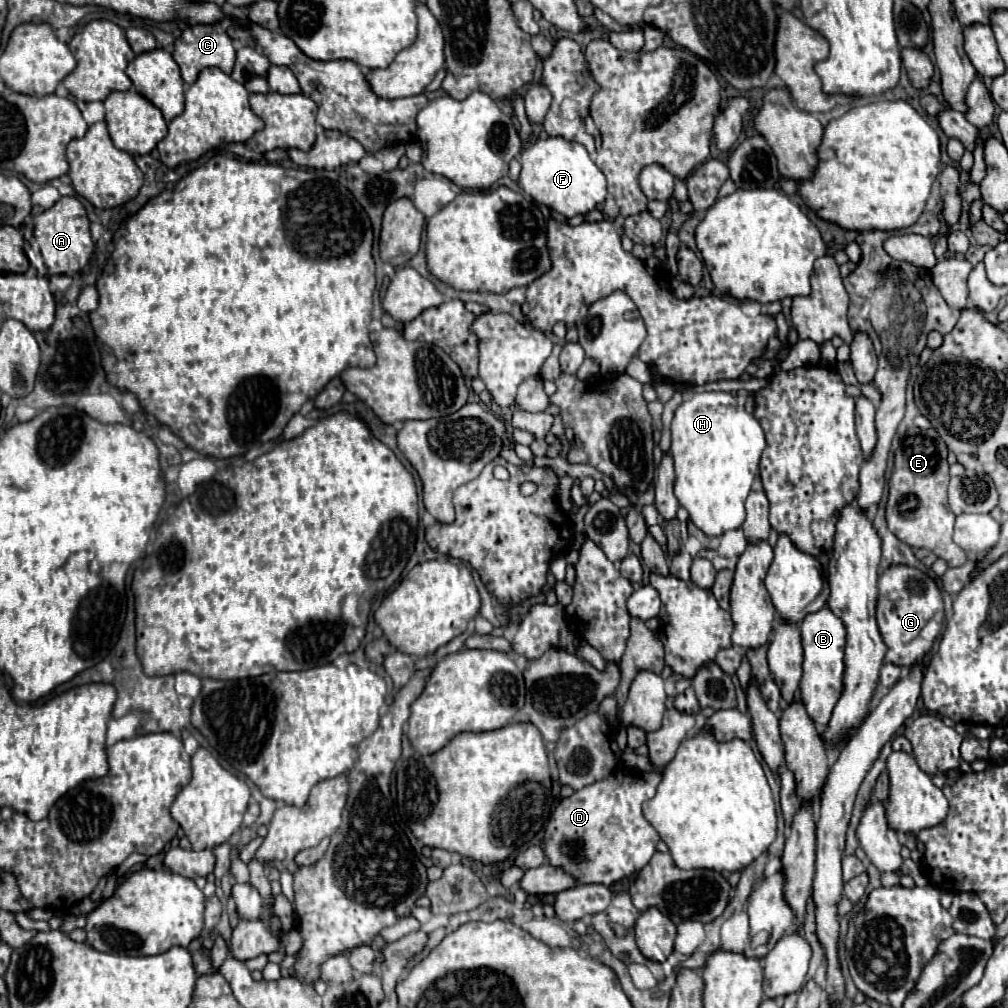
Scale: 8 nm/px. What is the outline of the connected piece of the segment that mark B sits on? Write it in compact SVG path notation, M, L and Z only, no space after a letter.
M823 608L815 614L805 616L805 620L801 622L801 644L803 644L803 676L799 684L801 700L807 708L809 718L815 724L827 726L831 712L843 694L845 628L829 608Z

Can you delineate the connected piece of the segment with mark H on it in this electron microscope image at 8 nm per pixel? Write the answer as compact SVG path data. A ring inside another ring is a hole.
M695 392L675 410L671 422L671 456L675 462L675 496L689 512L691 522L707 536L721 536L727 530L741 528L745 520L745 498L751 492L759 458L765 450L765 432L761 424L729 392Z

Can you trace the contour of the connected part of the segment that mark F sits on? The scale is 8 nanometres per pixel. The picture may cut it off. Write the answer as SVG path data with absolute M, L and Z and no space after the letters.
M557 136L535 140L521 152L521 176L519 186L525 194L533 196L535 202L549 206L551 210L573 218L575 214L587 214L597 208L607 196L605 176L589 158L587 150L577 142L567 142Z

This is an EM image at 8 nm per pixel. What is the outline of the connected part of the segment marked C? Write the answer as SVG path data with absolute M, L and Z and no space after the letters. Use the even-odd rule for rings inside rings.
M221 22L213 24L187 24L185 30L181 32L181 38L173 46L173 58L181 68L181 76L187 84L193 84L197 74L207 68L207 66L217 66L225 74L231 74L233 64L235 64L235 48L231 44L229 34L223 30Z

